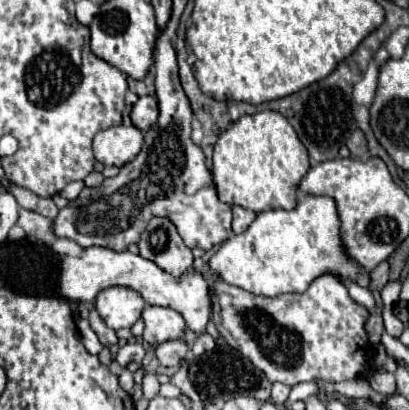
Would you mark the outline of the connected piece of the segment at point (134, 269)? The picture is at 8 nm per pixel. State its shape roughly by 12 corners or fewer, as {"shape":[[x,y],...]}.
{"shape":[[109,248],[61,260],[59,290],[89,302],[109,286],[177,310],[195,334],[211,318],[197,270],[173,278]]}

